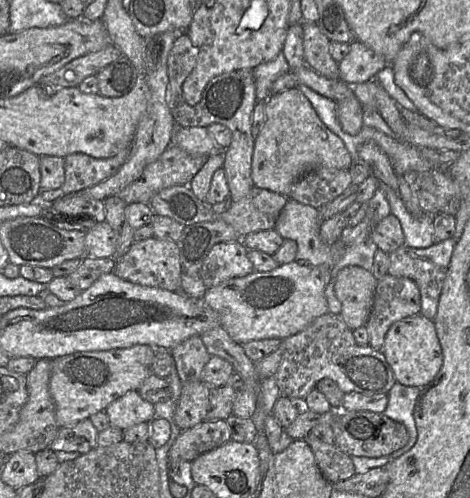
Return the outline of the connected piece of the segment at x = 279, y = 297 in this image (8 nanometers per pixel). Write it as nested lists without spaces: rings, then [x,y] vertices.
[[[288,199],[273,229],[284,240],[294,240],[297,243],[295,259],[271,271],[253,271],[206,290],[204,304],[219,314],[220,326],[235,342],[241,344],[265,338],[284,340],[329,312],[325,289],[342,255],[342,244],[337,241],[328,245],[320,239],[322,221],[319,209]]]

